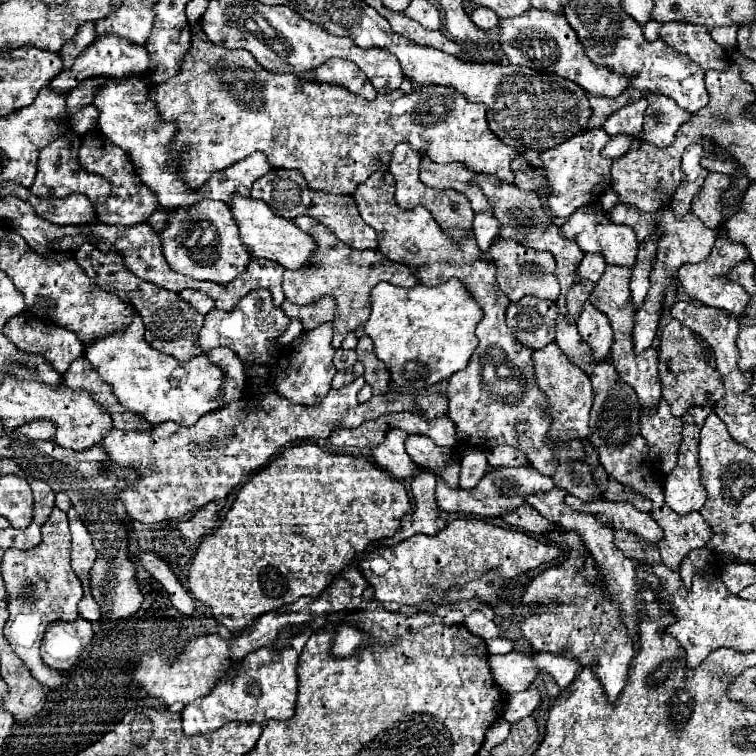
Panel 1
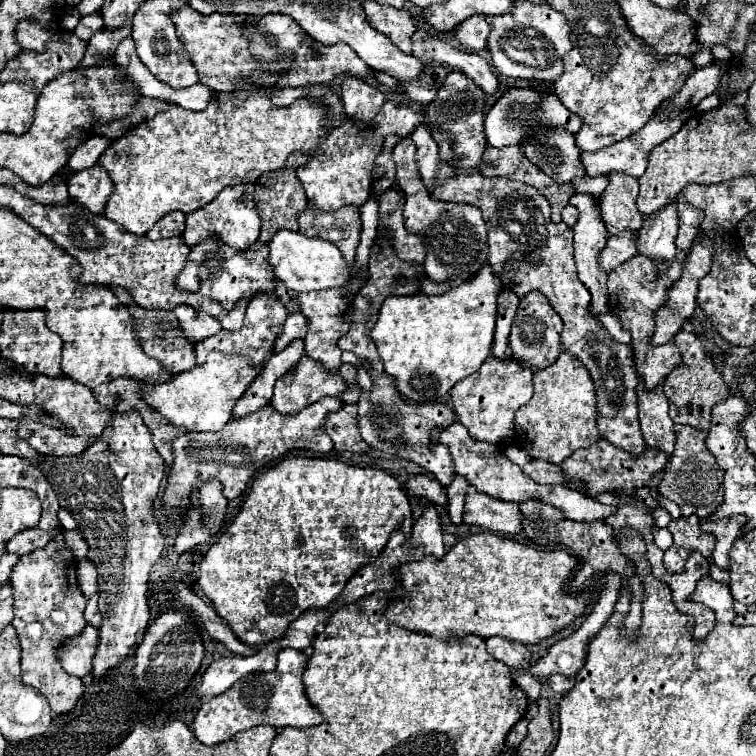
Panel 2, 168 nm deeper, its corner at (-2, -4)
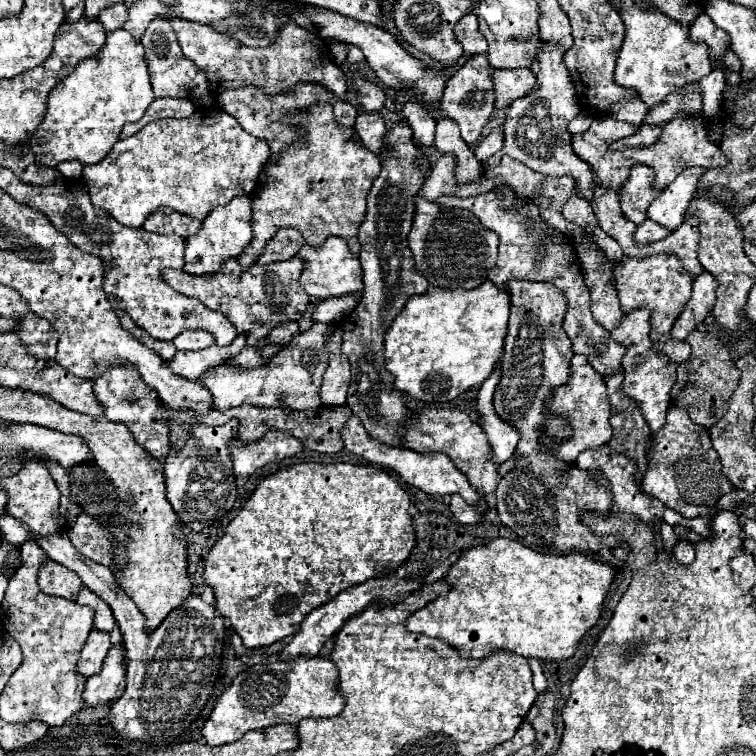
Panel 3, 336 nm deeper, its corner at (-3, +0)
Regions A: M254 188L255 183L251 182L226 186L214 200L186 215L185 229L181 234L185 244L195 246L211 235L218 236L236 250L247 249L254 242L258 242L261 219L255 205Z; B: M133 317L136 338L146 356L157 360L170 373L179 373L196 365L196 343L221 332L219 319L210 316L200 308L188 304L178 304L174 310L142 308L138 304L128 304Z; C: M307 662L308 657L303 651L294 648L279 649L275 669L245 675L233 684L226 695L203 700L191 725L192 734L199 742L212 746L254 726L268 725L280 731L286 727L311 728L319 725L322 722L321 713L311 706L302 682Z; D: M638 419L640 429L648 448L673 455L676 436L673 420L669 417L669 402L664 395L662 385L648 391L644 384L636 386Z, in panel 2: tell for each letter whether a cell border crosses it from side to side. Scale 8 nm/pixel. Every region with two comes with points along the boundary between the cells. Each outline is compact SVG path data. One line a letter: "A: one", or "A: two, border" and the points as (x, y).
A: one
B: two, border (174, 310), (181, 333), (195, 343)
C: one
D: one

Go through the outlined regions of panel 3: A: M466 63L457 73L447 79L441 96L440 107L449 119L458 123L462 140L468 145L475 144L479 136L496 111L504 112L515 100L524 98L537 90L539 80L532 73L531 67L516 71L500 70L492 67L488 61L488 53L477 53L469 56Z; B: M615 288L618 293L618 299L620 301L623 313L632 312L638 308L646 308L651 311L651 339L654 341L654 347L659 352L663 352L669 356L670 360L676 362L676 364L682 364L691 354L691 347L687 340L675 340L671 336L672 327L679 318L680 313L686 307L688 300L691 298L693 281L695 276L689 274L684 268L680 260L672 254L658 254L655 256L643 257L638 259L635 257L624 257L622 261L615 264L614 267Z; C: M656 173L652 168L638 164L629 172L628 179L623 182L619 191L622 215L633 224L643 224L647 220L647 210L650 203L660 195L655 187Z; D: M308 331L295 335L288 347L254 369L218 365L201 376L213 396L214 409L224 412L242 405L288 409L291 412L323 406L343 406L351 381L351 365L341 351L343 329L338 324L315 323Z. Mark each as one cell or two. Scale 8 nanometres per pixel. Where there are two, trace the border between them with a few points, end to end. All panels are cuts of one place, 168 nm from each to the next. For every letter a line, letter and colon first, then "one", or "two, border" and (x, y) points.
A: two, border (497, 69), (492, 73), (495, 95), (494, 108), (496, 110)
B: one
C: one
D: two, border (338, 329), (329, 336), (326, 343), (328, 364), (322, 376), (319, 390), (322, 404)

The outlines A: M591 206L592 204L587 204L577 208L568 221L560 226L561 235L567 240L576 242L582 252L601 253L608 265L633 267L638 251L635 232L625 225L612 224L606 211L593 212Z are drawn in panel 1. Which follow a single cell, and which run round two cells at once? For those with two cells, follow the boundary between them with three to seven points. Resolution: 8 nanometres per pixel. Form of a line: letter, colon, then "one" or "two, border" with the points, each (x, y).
A: one

